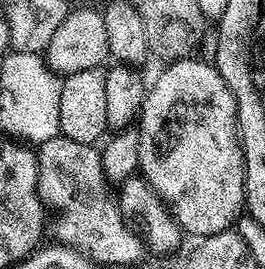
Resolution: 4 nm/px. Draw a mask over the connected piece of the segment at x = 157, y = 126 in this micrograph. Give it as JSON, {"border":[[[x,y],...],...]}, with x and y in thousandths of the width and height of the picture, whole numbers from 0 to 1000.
{"border":[[[736,219],[660,223],[630,245],[634,260],[592,294],[577,316],[547,342],[540,401],[521,431],[521,468],[532,494],[532,532],[525,535],[521,591],[528,595],[525,639],[581,695],[581,710],[600,717],[619,758],[649,781],[649,807],[679,836],[698,870],[728,866],[728,885],[751,888],[789,881],[811,866],[834,866],[879,848],[891,810],[909,803],[925,773],[921,755],[921,569],[906,558],[906,502],[891,461],[891,372],[868,338],[860,312],[838,294],[838,279],[815,260],[811,238],[770,227],[732,227]]]}

